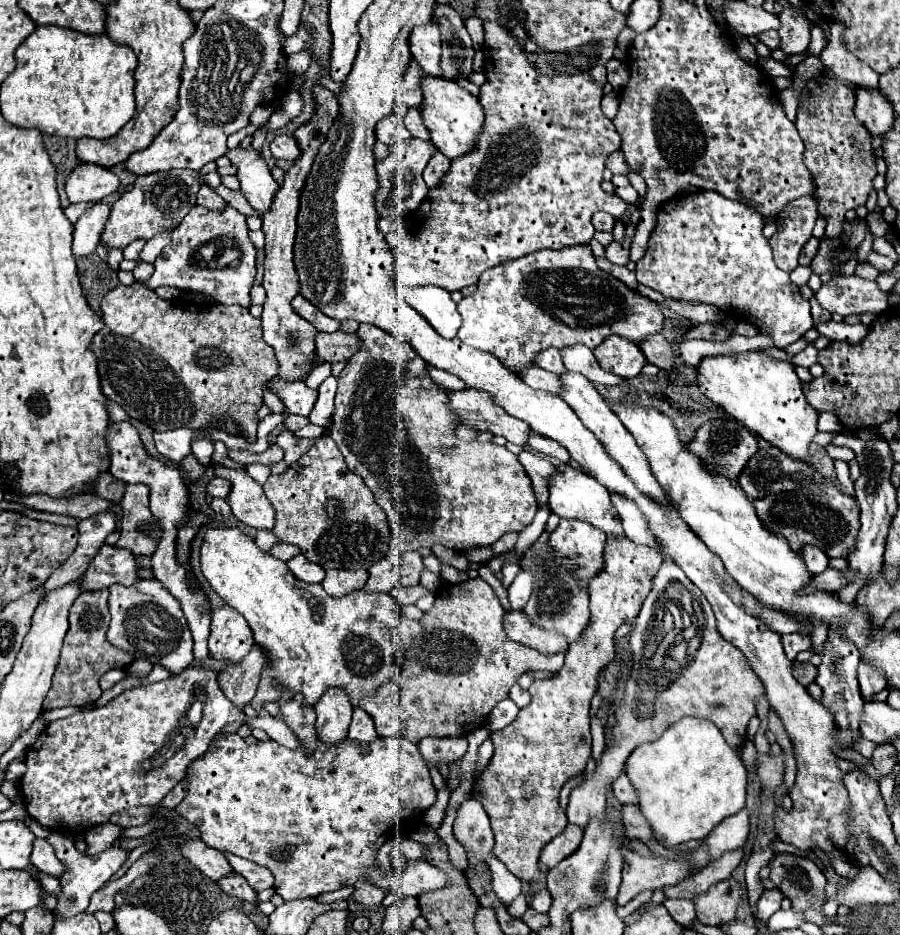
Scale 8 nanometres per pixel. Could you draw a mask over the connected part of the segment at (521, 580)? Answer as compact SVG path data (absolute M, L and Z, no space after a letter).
M520 572L514 582L508 588L508 598L512 604L512 610L522 610L524 604L528 604L528 596L532 592L532 576L528 572Z

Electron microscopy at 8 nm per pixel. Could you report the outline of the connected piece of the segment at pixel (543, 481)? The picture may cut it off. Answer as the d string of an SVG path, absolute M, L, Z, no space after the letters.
M526 450L518 454L518 462L524 466L528 478L532 480L532 488L534 488L534 494L536 494L538 502L548 504L546 502L548 500L548 478L554 474L556 466L550 460L542 458L538 454L526 452Z

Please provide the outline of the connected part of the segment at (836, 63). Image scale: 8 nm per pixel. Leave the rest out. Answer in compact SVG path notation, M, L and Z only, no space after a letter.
M834 20L828 24L830 24L830 42L820 54L824 66L830 68L840 80L846 80L854 86L876 88L878 74L872 68L868 68L868 64L860 62L856 56L852 56L852 52L846 50L844 26Z

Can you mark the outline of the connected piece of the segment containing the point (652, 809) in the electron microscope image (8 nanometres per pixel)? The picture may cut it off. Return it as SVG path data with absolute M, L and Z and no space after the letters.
M686 716L674 722L656 742L640 744L628 758L626 776L638 790L638 808L664 840L664 846L704 840L714 826L746 806L748 770L736 748L732 750L716 724L708 720Z

